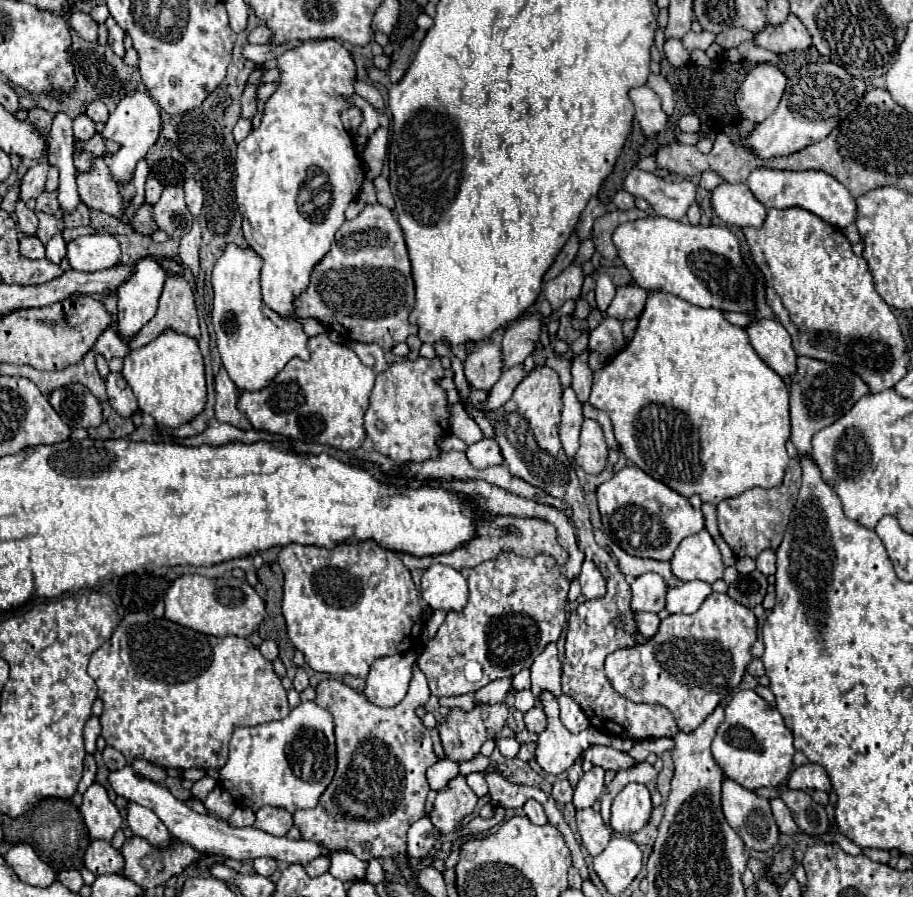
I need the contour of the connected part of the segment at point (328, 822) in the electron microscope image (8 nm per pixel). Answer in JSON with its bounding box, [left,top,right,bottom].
[293,663,439,861]

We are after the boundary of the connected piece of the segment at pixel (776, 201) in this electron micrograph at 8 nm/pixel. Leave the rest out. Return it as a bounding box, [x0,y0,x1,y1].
[747,169,857,227]

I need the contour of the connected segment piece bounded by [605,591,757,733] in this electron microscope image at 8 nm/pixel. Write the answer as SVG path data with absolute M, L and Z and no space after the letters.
M713 591L693 615L669 615L669 617L665 617L665 619L661 621L657 633L655 633L651 639L647 639L645 643L637 643L637 645L633 645L633 647L617 649L617 651L613 651L611 655L607 655L607 659L605 659L605 675L607 675L607 679L613 683L613 689L615 689L617 693L621 693L623 697L627 697L629 701L633 701L633 703L663 705L663 707L667 707L667 709L673 713L679 731L683 731L683 733L693 733L693 731L713 713L713 709L715 709L723 699L727 699L727 695L741 683L743 673L745 673L747 665L749 665L751 659L753 659L753 657L751 657L751 645L753 645L755 641L757 641L757 619L755 619L753 611L751 611L749 607L743 607L743 605L735 603L727 593L715 593L715 591Z

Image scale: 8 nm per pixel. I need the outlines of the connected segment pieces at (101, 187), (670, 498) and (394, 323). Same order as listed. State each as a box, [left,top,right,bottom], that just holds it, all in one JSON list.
[[77,157,129,219],[597,467,705,561],[293,203,419,351]]

